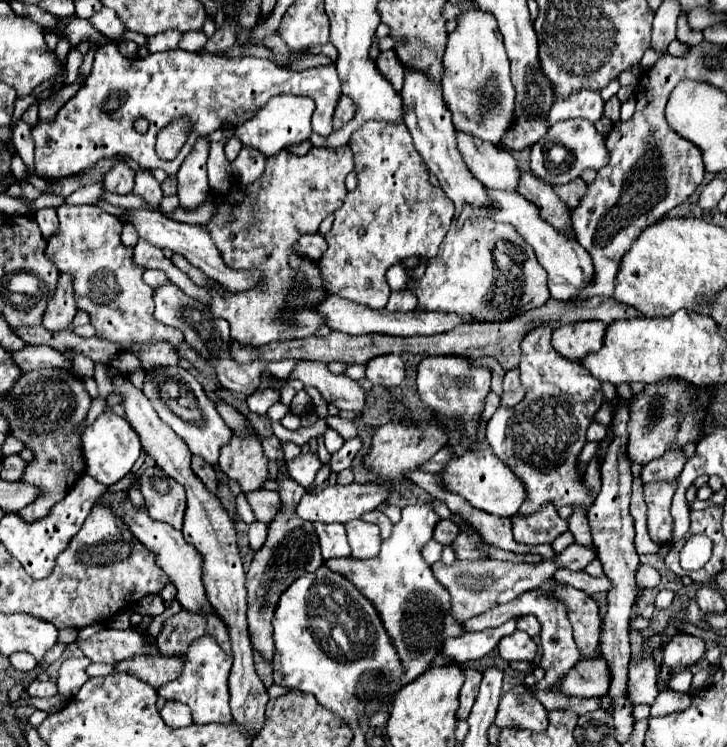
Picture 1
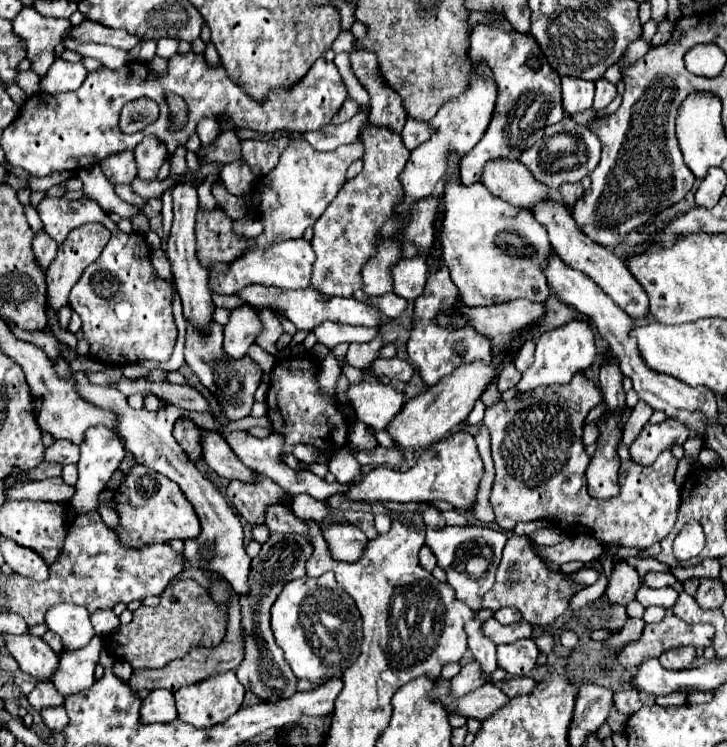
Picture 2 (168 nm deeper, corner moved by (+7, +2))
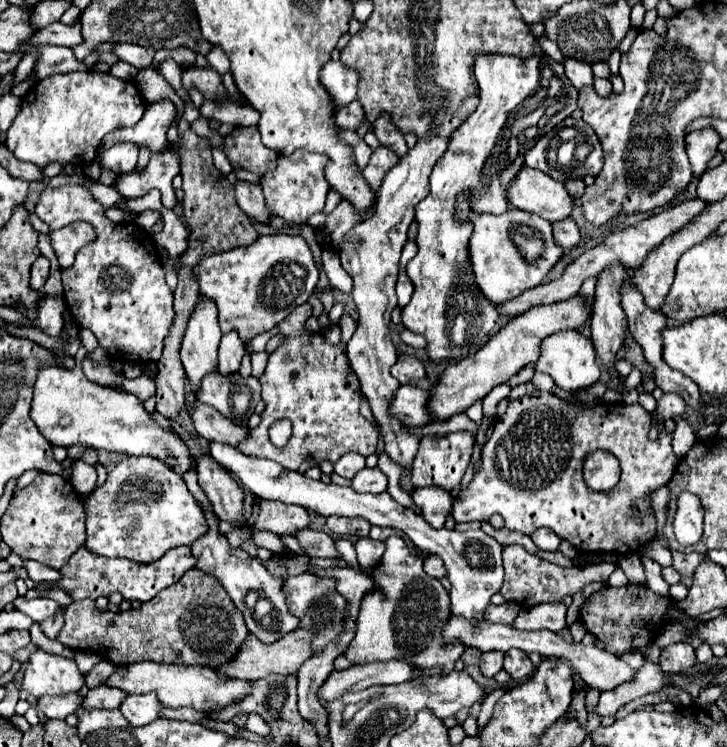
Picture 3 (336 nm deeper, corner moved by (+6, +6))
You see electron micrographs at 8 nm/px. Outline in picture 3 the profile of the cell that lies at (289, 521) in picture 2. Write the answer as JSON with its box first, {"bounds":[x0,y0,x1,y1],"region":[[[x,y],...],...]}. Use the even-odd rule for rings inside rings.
{"bounds":[297,528,339,558],"region":[[[305,528],[301,532],[297,532],[297,542],[301,544],[301,548],[311,556],[323,556],[323,558],[339,558],[339,552],[335,550],[335,544],[333,544],[333,538],[325,532],[319,532],[319,530],[311,530],[311,528]]]}

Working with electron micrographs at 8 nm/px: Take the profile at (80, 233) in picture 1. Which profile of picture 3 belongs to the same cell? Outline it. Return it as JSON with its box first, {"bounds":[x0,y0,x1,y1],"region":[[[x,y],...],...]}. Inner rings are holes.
{"bounds":[35,184,173,364],"region":[[[67,184],[61,188],[45,188],[39,196],[35,212],[49,226],[49,230],[59,230],[75,220],[85,220],[85,222],[91,222],[97,232],[97,240],[81,248],[75,256],[75,264],[69,270],[63,270],[63,290],[65,290],[63,298],[77,326],[89,328],[97,336],[99,346],[105,348],[111,358],[135,360],[139,364],[157,362],[165,348],[165,336],[169,336],[169,328],[173,326],[173,292],[165,284],[161,256],[153,240],[149,240],[149,234],[141,230],[137,224],[111,222],[105,216],[103,206],[91,196],[87,188],[79,184]]]}

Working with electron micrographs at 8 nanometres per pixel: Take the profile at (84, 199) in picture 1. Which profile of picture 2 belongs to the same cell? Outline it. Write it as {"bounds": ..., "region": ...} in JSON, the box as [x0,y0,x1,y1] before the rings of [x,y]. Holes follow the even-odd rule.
{"bounds":[78,166,140,218],"region":[[[98,166],[78,170],[78,178],[84,182],[84,196],[96,200],[106,212],[114,212],[120,218],[130,218],[140,212],[134,204],[130,204],[114,194],[112,184],[106,180],[106,176],[102,174],[102,170]]]}

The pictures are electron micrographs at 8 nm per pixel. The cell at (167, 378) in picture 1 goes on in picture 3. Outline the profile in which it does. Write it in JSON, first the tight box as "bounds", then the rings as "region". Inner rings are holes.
{"bounds":[211,442,503,624],"region":[[[211,442],[211,456],[225,466],[225,470],[229,470],[239,482],[241,486],[245,486],[247,490],[251,490],[255,496],[265,498],[265,500],[279,500],[285,504],[299,504],[307,510],[315,510],[323,516],[359,516],[369,520],[371,524],[377,526],[389,526],[389,528],[397,528],[401,532],[405,532],[413,544],[419,546],[419,550],[427,552],[427,554],[437,554],[441,556],[445,570],[447,570],[447,578],[451,582],[451,612],[453,616],[461,616],[465,620],[469,620],[471,624],[479,624],[485,622],[483,614],[485,608],[489,606],[489,598],[493,594],[497,594],[501,590],[503,584],[503,544],[499,544],[495,538],[491,538],[489,534],[485,534],[483,530],[467,530],[467,532],[457,532],[457,530],[435,530],[431,528],[423,516],[419,516],[417,512],[413,512],[411,508],[405,508],[401,504],[397,504],[387,492],[381,494],[359,494],[353,488],[347,486],[337,486],[337,484],[325,484],[321,480],[309,480],[299,472],[287,472],[281,464],[271,462],[271,460],[261,460],[255,456],[245,456],[239,448],[221,444],[221,442]],[[481,550],[489,552],[489,560],[481,560],[479,566],[471,564],[471,558],[475,554],[479,554]]]}

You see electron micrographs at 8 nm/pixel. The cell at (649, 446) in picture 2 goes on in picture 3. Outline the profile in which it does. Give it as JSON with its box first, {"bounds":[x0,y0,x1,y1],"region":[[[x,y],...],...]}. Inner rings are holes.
{"bounds":[657,394,685,424],"region":[[[665,394],[659,402],[657,402],[657,424],[663,424],[665,420],[677,420],[685,414],[685,402],[679,394]]]}

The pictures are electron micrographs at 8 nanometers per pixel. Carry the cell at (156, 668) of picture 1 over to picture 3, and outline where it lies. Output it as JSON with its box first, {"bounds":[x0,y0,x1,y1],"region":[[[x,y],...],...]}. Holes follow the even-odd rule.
{"bounds":[213,628,311,680],"region":[[[297,628],[289,634],[285,634],[281,640],[275,640],[273,644],[261,644],[261,640],[257,640],[257,636],[249,636],[245,638],[245,644],[241,646],[241,652],[237,652],[237,656],[233,656],[233,664],[225,664],[221,668],[213,668],[215,672],[221,672],[221,676],[233,676],[235,680],[255,680],[261,676],[267,676],[271,672],[281,672],[281,674],[295,674],[297,668],[311,656],[309,650],[309,642],[311,642],[311,632]]]}

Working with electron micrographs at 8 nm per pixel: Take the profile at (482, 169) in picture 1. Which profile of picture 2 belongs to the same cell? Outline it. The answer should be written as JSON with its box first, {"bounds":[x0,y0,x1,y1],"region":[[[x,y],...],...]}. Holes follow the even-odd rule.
{"bounds":[482,160,550,210],"region":[[[496,160],[484,166],[482,184],[512,206],[532,210],[538,202],[550,200],[550,188],[538,182],[520,160]]]}

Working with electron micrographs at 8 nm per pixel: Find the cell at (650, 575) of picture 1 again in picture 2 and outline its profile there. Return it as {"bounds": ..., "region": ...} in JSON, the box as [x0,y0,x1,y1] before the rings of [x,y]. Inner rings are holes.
{"bounds":[644,572,676,588],"region":[[[648,572],[644,576],[644,584],[650,588],[662,588],[662,586],[674,586],[676,578],[670,572]]]}

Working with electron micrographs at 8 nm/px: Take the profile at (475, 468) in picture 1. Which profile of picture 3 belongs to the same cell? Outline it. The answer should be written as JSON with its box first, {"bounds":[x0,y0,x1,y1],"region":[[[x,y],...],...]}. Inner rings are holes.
{"bounds":[411,432,475,492],"region":[[[455,432],[447,436],[423,436],[419,442],[419,452],[413,460],[413,470],[411,470],[413,486],[415,488],[439,486],[447,492],[453,492],[453,488],[461,484],[461,478],[471,464],[473,446],[475,446],[475,438],[471,432]]]}

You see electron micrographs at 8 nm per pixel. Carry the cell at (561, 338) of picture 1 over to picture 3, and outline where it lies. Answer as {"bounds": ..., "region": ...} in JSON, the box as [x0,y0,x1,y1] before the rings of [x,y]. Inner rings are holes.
{"bounds":[535,330,601,392],"region":[[[563,330],[563,332],[557,332],[557,334],[545,338],[541,342],[541,356],[535,362],[535,370],[549,374],[559,388],[569,390],[569,392],[595,384],[601,374],[591,340],[585,338],[577,330]]]}

